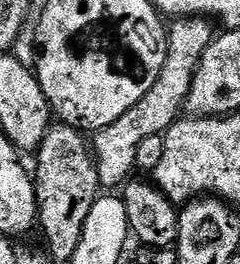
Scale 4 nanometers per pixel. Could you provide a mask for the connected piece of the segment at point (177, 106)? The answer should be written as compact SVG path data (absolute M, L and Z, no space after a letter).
M202 16L176 19L167 33L167 58L153 90L149 90L149 94L145 94L145 98L141 98L141 102L137 102L133 110L117 118L117 122L94 133L95 165L99 168L99 182L104 189L115 190L115 187L118 189L126 185L129 177L136 171L137 150L140 149L141 142L145 142L145 138L162 136L184 115L195 71L199 69L205 50L217 35L216 29L211 27L212 21Z

